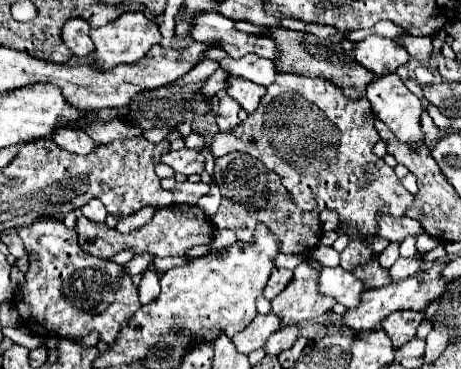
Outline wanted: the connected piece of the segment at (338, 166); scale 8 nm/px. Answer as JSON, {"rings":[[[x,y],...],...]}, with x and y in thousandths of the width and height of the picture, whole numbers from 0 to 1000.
{"rings":[[[605,195],[597,211],[597,228],[579,238],[575,260],[566,266],[566,282],[557,287],[553,304],[540,309],[531,331],[523,331],[505,352],[471,358],[462,369],[458,417],[475,428],[497,412],[536,412],[562,428],[584,461],[597,461],[610,477],[614,504],[623,509],[631,542],[653,569],[666,569],[666,575],[709,569],[709,564],[731,569],[744,612],[735,618],[735,629],[761,640],[757,667],[740,683],[740,726],[766,732],[774,715],[792,715],[809,694],[809,683],[779,650],[779,634],[813,640],[818,580],[874,585],[896,547],[896,526],[883,520],[883,509],[870,499],[857,461],[805,412],[805,401],[822,379],[822,363],[809,331],[813,331],[813,309],[800,287],[796,260],[761,271],[761,266],[748,266],[744,244],[735,244],[727,222],[709,222],[705,211],[670,211],[670,206]]]}

